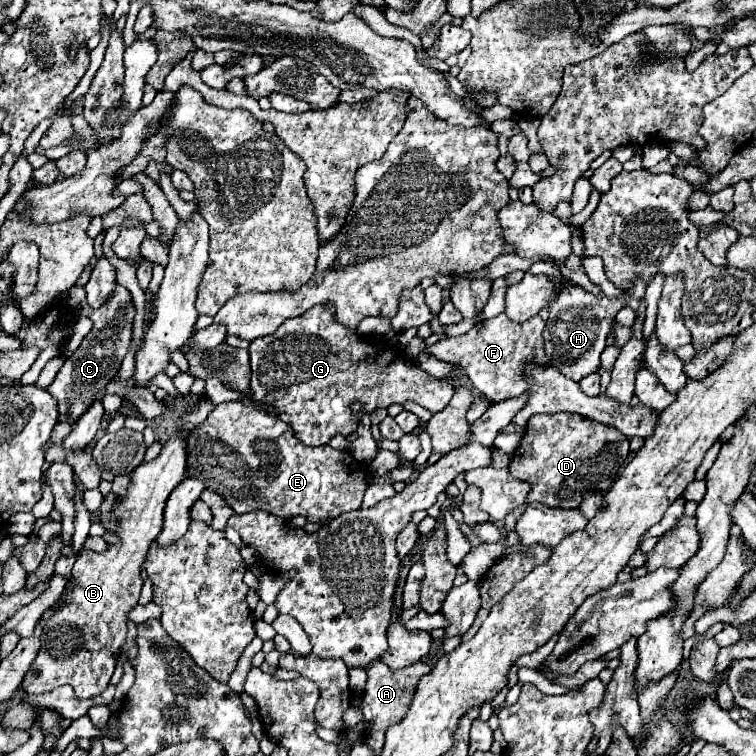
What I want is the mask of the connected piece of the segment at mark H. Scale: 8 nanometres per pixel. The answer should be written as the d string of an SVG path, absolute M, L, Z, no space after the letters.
M567 284L567 288L559 288L557 298L549 302L549 320L543 332L545 354L549 356L551 366L575 382L579 382L591 372L597 372L599 356L607 346L611 324L615 322L617 312L625 306L627 302L623 298L595 296L575 284Z

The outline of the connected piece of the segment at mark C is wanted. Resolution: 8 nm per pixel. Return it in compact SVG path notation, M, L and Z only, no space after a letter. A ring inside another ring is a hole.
M117 286L113 290L113 294L109 296L107 304L103 304L99 310L91 312L93 330L83 340L79 350L69 360L65 360L57 378L47 388L47 392L51 396L55 396L59 404L69 404L69 410L61 412L61 416L59 416L61 422L69 420L69 418L77 420L89 408L89 404L93 402L93 396L97 396L111 378L115 378L115 374L121 368L121 360L127 354L127 348L131 344L133 316L135 316L135 306L133 306L131 294L125 286ZM61 386L63 386L63 392L61 392Z

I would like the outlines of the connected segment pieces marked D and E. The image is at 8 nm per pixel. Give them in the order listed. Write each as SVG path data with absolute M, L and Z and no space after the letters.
M553 414L553 416L533 416L527 422L525 434L519 448L515 450L509 472L513 478L531 484L531 492L525 498L521 508L515 508L505 516L507 544L517 546L519 538L513 534L521 512L531 502L541 502L559 508L577 508L587 494L607 492L613 486L613 480L619 476L619 466L625 464L629 456L629 436L609 428L607 424L581 418L577 414Z
M241 402L217 404L207 422L189 436L187 456L187 476L199 478L209 490L223 496L235 514L265 510L283 520L305 516L307 522L327 524L343 512L361 508L363 494L369 486L369 466L353 460L349 450L333 450L331 446L305 446L293 436L285 422Z

